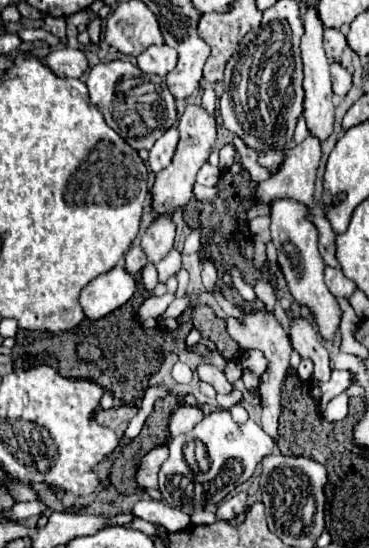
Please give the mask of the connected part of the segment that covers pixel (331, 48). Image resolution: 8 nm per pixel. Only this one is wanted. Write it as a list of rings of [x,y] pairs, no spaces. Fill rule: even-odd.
[[[327,28],[325,30],[325,54],[331,62],[341,62],[341,54],[347,48],[347,40],[345,36],[335,30],[335,28]]]

